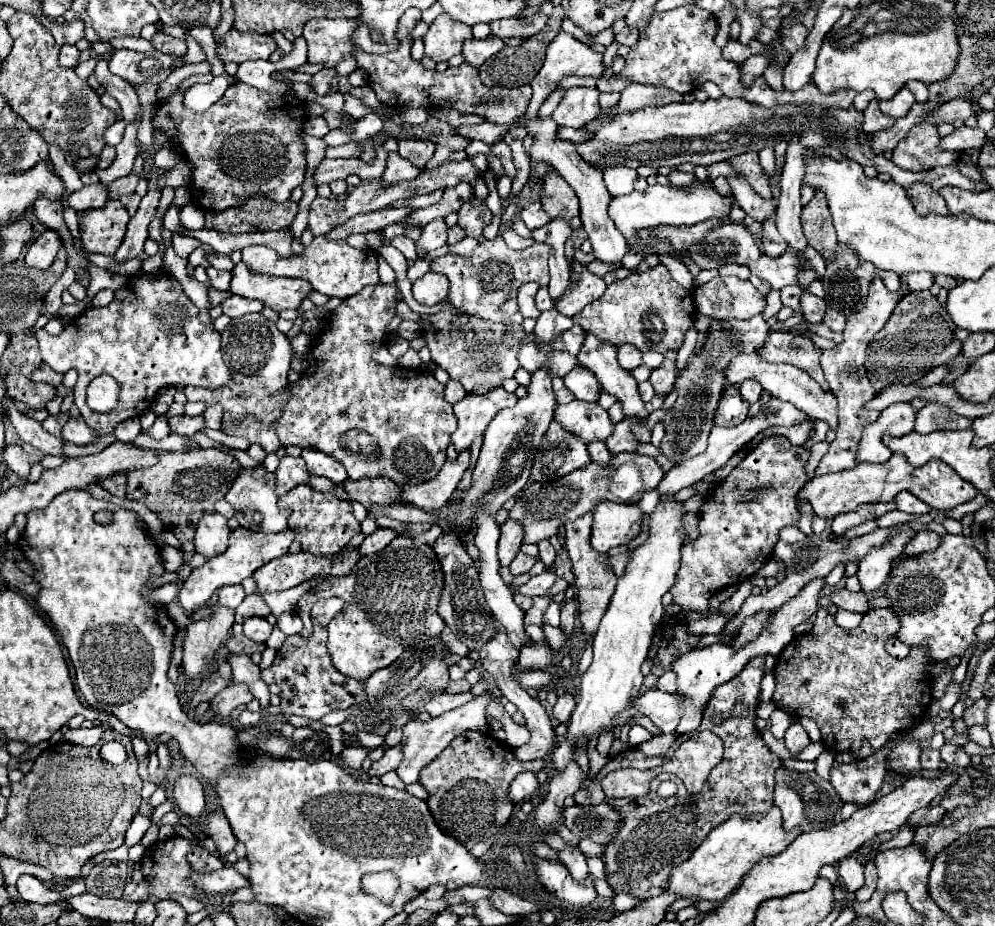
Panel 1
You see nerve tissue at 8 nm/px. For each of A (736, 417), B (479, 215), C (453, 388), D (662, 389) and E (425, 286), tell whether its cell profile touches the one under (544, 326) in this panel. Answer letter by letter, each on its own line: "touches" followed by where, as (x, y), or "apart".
A: apart
B: apart
C: apart
D: apart
E: apart

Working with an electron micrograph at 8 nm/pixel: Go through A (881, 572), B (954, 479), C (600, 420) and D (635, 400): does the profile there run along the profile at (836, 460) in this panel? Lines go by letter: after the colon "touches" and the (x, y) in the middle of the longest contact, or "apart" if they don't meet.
A: apart
B: touches (837, 471)
C: apart
D: apart

